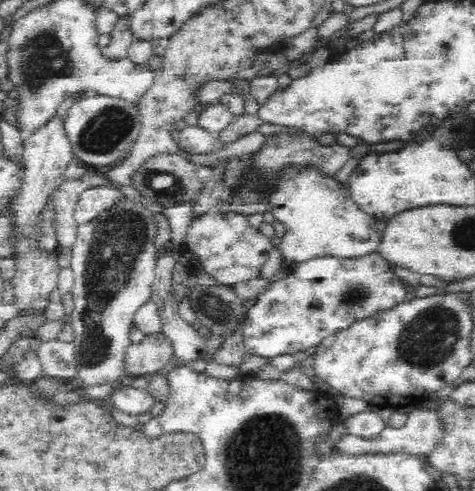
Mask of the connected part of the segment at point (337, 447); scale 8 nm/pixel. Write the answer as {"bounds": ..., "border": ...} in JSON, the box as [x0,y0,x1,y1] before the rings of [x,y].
{"bounds":[333,406,442,459],"border":[[[416,406],[407,413],[407,421],[404,426],[394,428],[390,425],[378,433],[372,439],[365,439],[358,435],[342,435],[336,443],[334,443],[333,452],[346,456],[364,456],[364,455],[377,455],[377,454],[394,454],[405,453],[421,457],[422,459],[428,458],[430,451],[436,447],[438,439],[442,439],[441,425],[435,418],[434,412],[428,408]]]}

